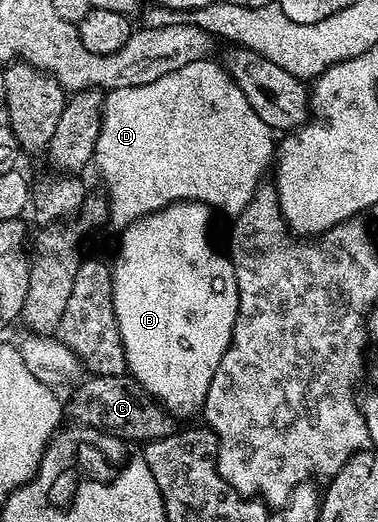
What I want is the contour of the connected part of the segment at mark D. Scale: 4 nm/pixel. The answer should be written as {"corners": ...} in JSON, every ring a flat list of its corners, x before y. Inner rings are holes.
{"corners":[[204,59,188,65,180,64,178,68,171,69,168,73,161,74,160,77,152,76,138,85,112,89,104,98,103,122,101,123,93,161,96,166,99,164,99,169,103,172,103,181,108,185,105,193,109,198,109,225,112,225,116,231,128,229,137,219,141,219,158,209,164,209,166,205,171,205,174,201,199,201,203,205,211,206,212,210,219,212,220,209,223,213,238,215,241,211,245,211,245,207,253,199,256,189,264,180,263,172,266,169,268,172,269,166,272,164,273,154,277,149,276,138,271,138,274,137,272,130,267,128,261,115,257,115,253,111,253,107,249,107,249,99,245,99,241,87,237,87,237,83,231,78,231,74,223,68,222,64,215,59]]}

